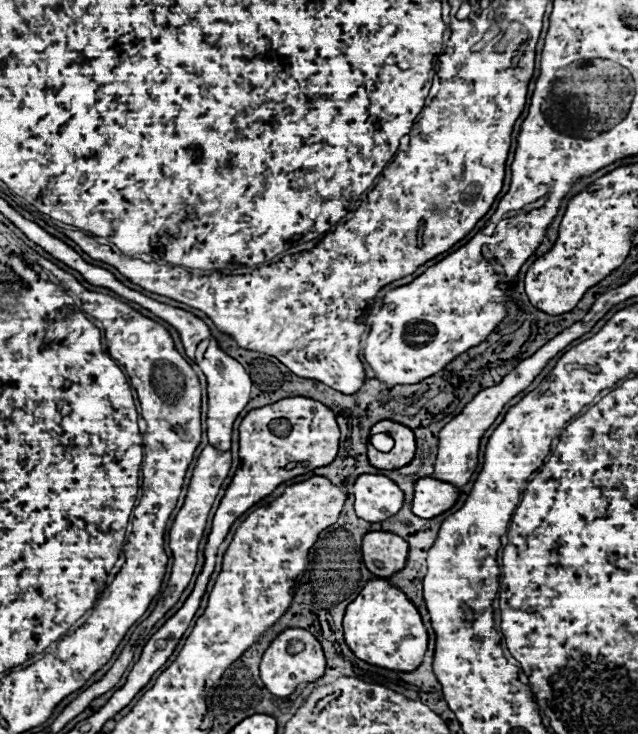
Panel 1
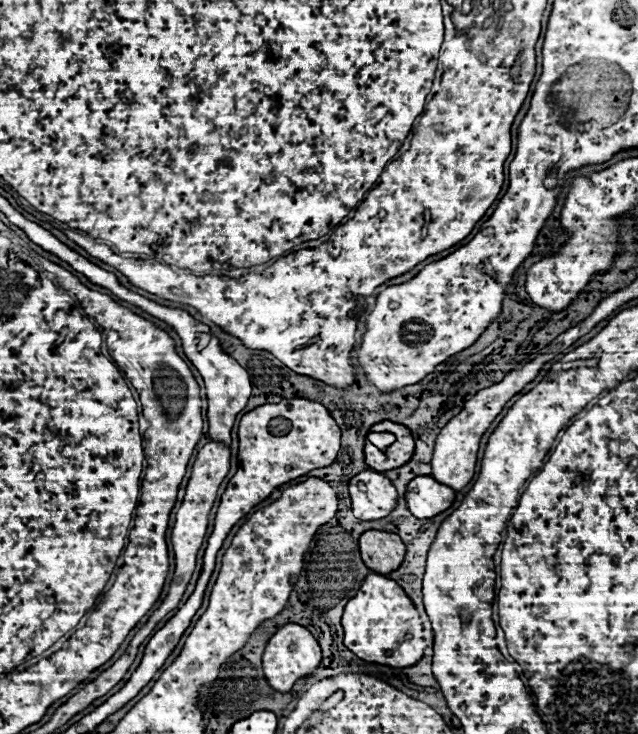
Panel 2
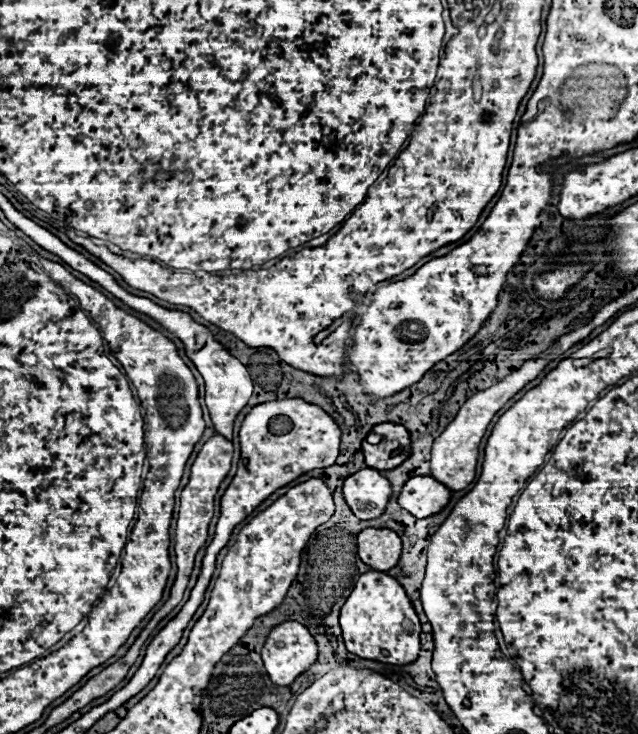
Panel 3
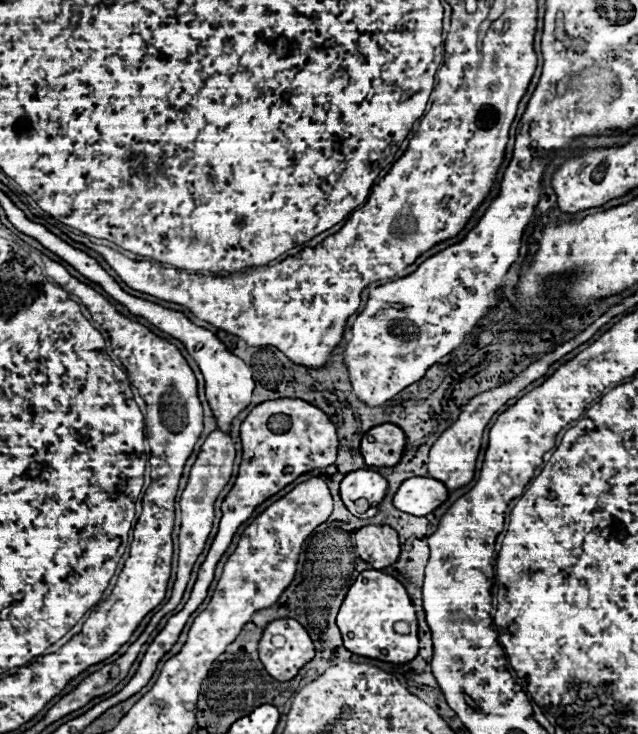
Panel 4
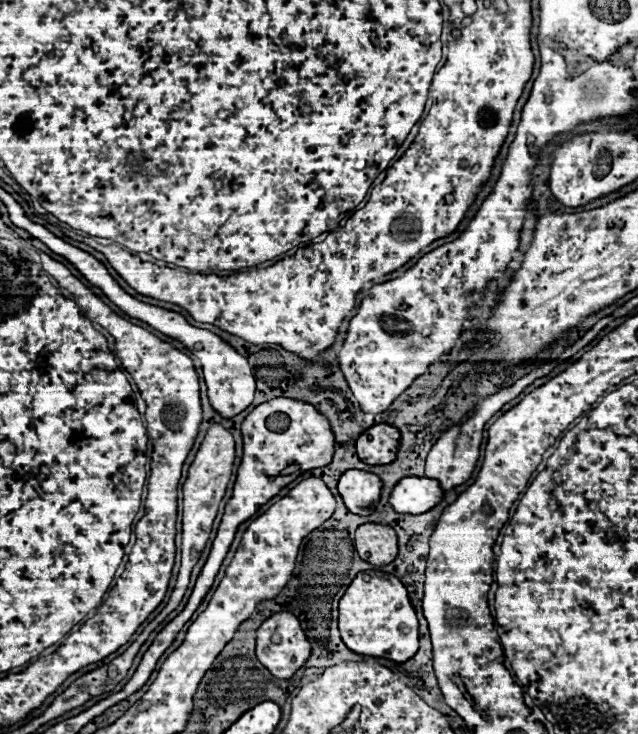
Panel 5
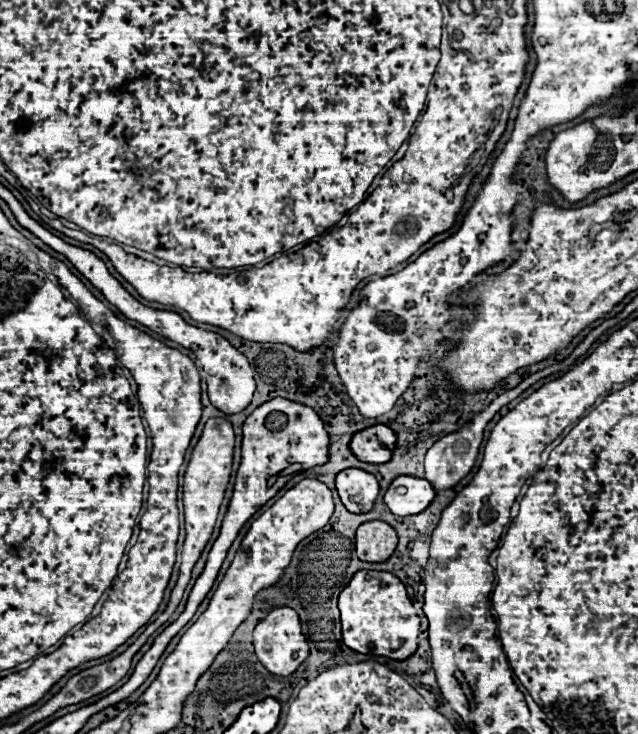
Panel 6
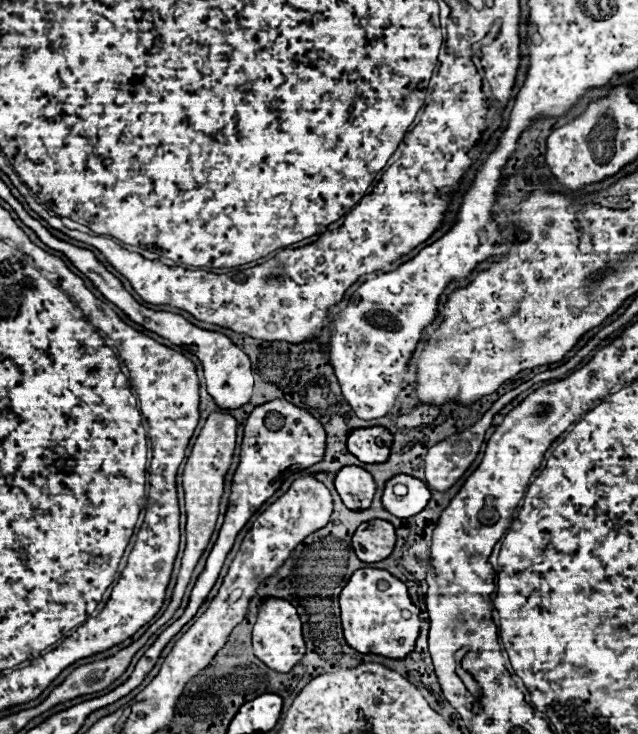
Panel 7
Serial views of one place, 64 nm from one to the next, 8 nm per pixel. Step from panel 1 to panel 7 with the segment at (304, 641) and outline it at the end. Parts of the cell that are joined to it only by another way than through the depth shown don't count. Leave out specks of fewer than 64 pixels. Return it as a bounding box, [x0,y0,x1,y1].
[252,598,306,672]

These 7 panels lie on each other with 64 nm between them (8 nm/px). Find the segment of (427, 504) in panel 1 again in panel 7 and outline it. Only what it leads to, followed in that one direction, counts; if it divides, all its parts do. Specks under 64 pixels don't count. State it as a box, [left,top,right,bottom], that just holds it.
[382,474,432,518]

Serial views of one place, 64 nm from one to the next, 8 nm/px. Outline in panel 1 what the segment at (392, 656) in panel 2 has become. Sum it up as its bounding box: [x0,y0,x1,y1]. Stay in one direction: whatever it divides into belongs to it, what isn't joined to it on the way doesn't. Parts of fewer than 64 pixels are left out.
[344,578,428,670]

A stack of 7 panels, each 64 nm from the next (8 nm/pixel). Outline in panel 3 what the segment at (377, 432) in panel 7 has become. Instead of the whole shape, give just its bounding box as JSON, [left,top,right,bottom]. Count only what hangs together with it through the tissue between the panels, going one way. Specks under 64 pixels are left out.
[362,422,410,470]

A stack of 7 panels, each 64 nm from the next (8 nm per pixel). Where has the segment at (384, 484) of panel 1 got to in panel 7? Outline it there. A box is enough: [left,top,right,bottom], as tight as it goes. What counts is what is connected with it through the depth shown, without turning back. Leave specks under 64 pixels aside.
[336,466,376,510]

